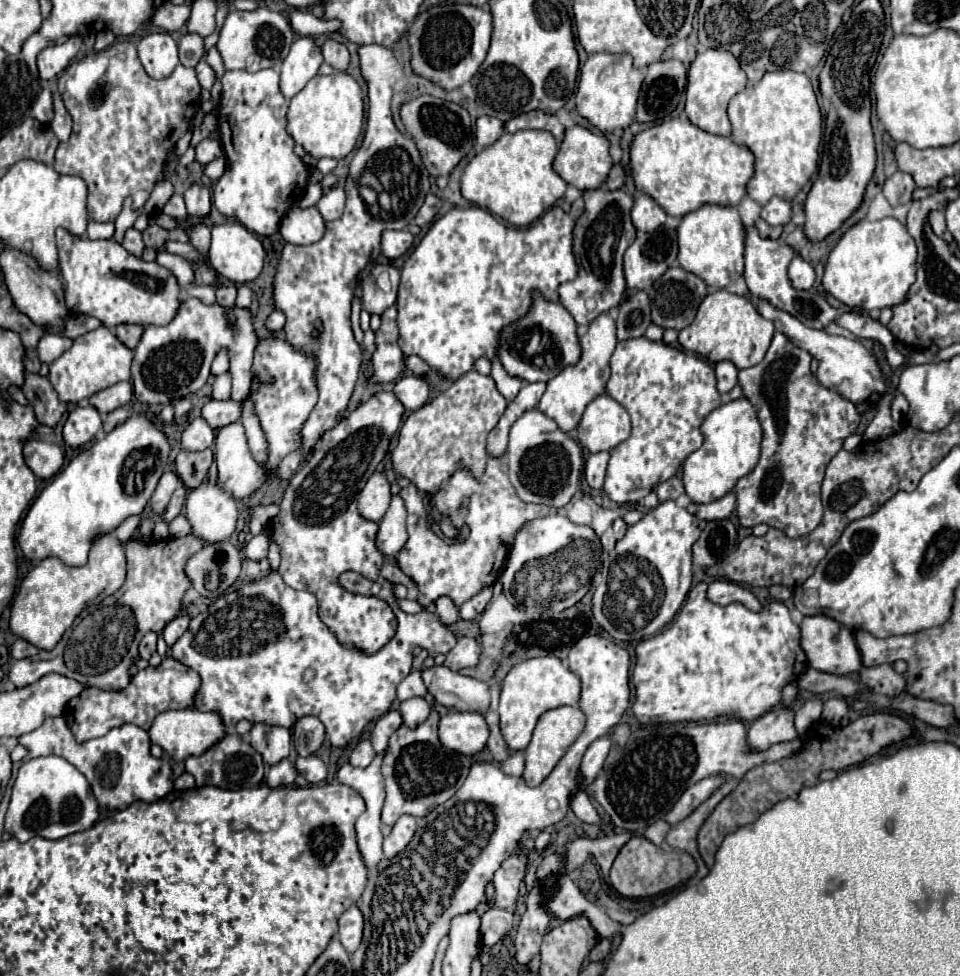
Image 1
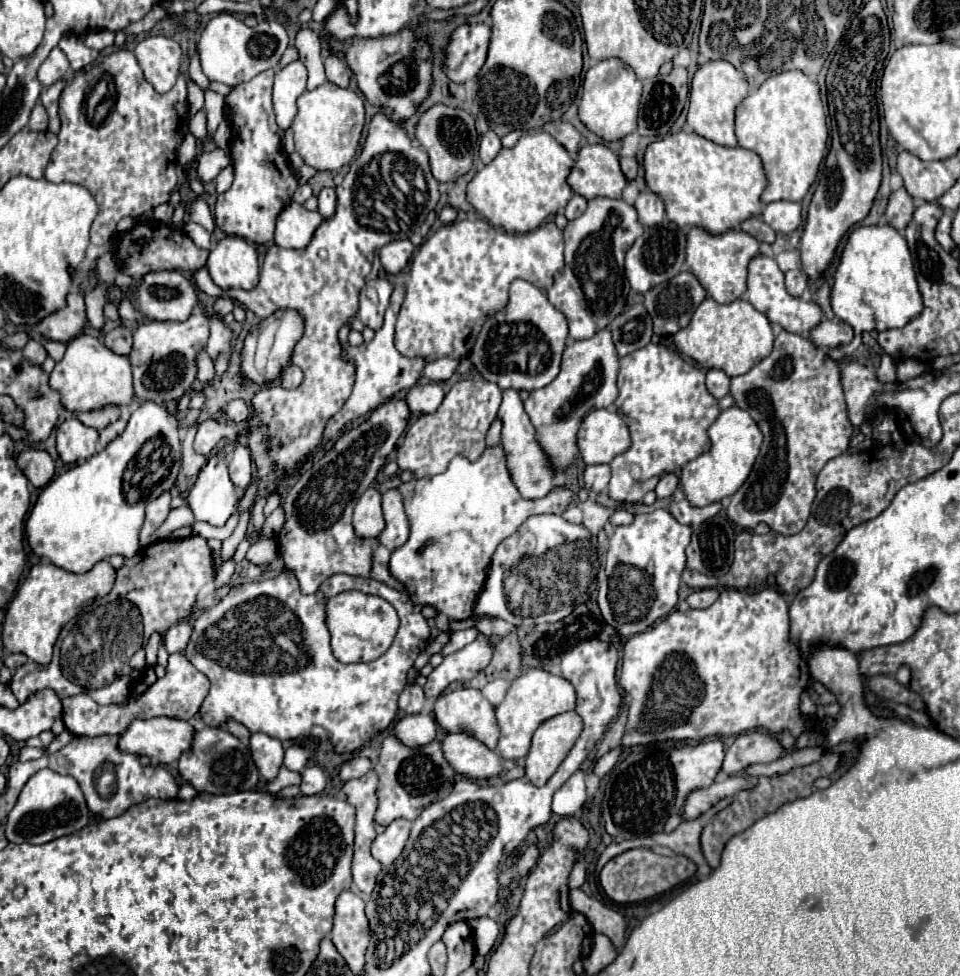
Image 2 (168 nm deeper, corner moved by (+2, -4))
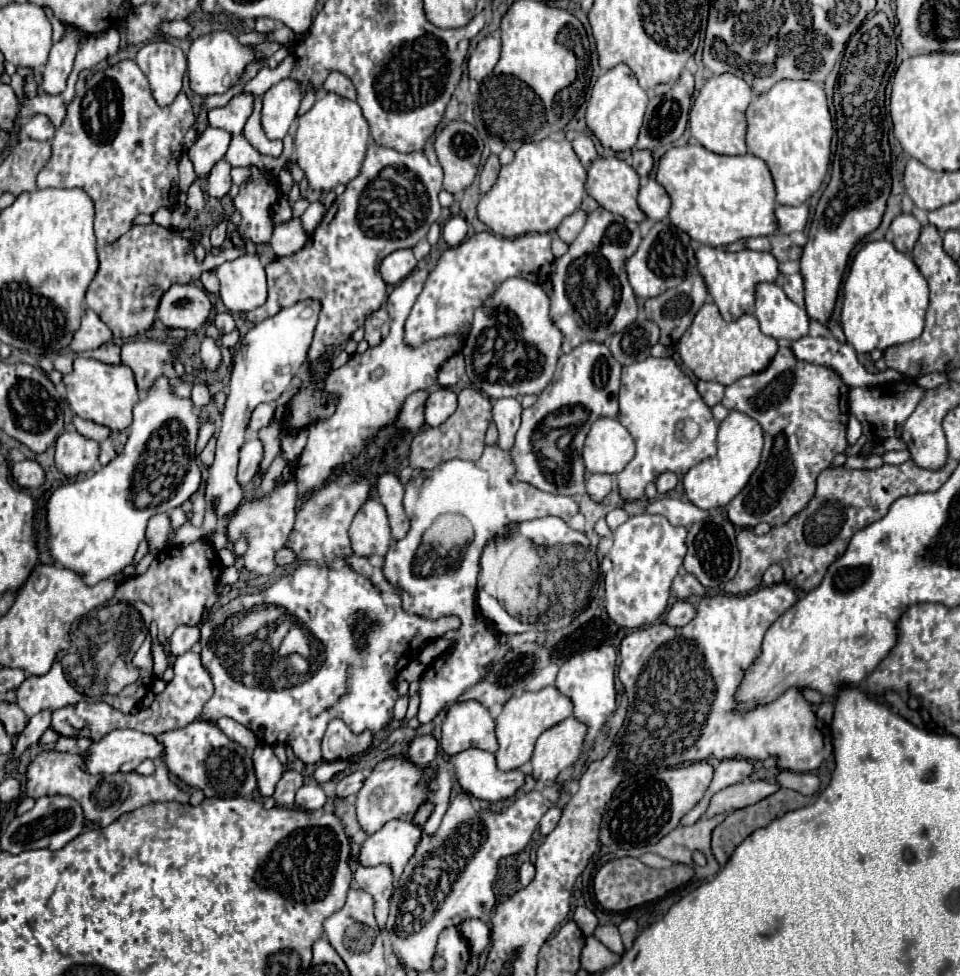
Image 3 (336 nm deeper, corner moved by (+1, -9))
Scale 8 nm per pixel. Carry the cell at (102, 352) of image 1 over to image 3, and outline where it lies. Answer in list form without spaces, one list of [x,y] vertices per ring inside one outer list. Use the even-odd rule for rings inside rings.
[[[76,358],[74,372],[64,376],[70,408],[84,420],[108,426],[110,430],[124,432],[132,424],[132,408],[138,402],[138,390],[134,374],[124,364],[102,364],[92,358]]]

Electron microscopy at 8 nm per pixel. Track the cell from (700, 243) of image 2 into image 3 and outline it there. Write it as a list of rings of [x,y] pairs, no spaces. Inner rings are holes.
[[[702,246],[698,250],[698,270],[704,276],[708,292],[714,298],[714,304],[720,308],[724,320],[738,320],[742,314],[750,314],[754,310],[756,286],[760,282],[776,282],[780,274],[778,260],[770,252],[754,252],[744,248],[732,254],[710,246]]]

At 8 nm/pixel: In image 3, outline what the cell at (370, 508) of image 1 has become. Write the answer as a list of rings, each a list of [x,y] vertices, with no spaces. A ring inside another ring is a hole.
[[[366,500],[350,526],[350,544],[356,556],[386,556],[392,536],[386,510],[376,500]]]

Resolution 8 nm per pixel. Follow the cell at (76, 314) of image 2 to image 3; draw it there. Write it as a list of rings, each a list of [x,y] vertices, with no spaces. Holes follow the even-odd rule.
[[[86,310],[82,316],[82,326],[74,334],[74,340],[70,346],[76,352],[86,352],[86,350],[90,352],[112,340],[114,340],[114,336],[112,336],[110,328],[106,324],[102,324],[102,320],[98,320],[98,316],[94,312]]]

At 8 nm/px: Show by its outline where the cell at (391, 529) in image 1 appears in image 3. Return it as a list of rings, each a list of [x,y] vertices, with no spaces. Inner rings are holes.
[[[396,474],[380,476],[380,480],[378,480],[378,496],[380,496],[380,504],[386,508],[394,540],[400,540],[408,532],[408,518],[406,518],[404,506],[402,506],[404,486],[398,480]]]

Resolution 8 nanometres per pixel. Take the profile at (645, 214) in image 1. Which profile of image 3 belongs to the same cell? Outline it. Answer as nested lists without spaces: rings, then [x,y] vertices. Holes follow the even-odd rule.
[[[648,178],[646,184],[640,186],[638,192],[638,206],[650,220],[662,220],[668,216],[670,210],[670,196],[656,178]]]

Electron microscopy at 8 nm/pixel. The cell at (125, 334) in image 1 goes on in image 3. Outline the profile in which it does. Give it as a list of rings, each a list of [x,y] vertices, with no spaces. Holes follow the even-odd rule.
[[[114,342],[104,344],[104,346],[96,348],[96,350],[92,350],[90,356],[92,356],[94,360],[104,362],[104,364],[120,364],[120,346],[114,344]]]

